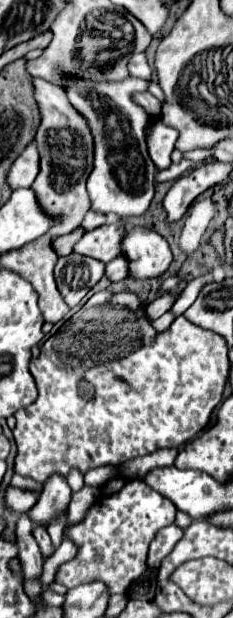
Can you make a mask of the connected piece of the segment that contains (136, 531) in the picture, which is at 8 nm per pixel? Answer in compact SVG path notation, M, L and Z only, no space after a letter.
M129 479L121 491L97 499L85 513L85 519L67 527L67 537L77 545L75 559L59 565L55 581L67 589L101 581L109 595L131 595L133 585L149 571L147 551L157 531L175 521L175 505L161 493L155 493L145 481Z

